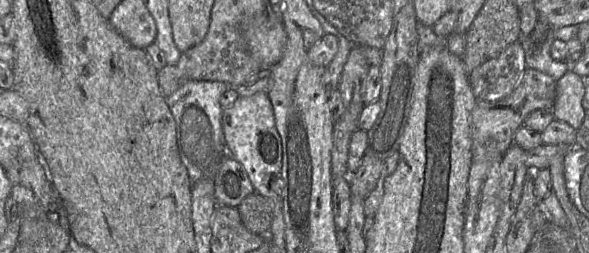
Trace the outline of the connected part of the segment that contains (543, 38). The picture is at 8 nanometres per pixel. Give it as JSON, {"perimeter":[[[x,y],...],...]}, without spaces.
{"perimeter":[[[538,18],[534,30],[519,41],[525,52],[527,67],[548,74],[556,82],[571,69],[564,61],[551,57],[551,45],[555,41],[557,29],[546,20]]]}

